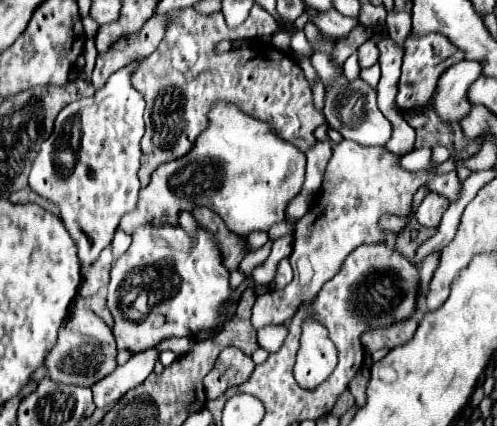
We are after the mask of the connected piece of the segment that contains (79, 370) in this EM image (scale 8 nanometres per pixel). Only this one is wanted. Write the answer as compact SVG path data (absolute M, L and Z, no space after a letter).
M78 295L72 305L70 313L64 319L58 341L46 355L44 367L48 369L48 377L56 383L68 383L68 385L80 385L80 387L92 387L96 381L104 379L116 369L116 341L112 337L112 329L96 315L92 313L84 299Z

